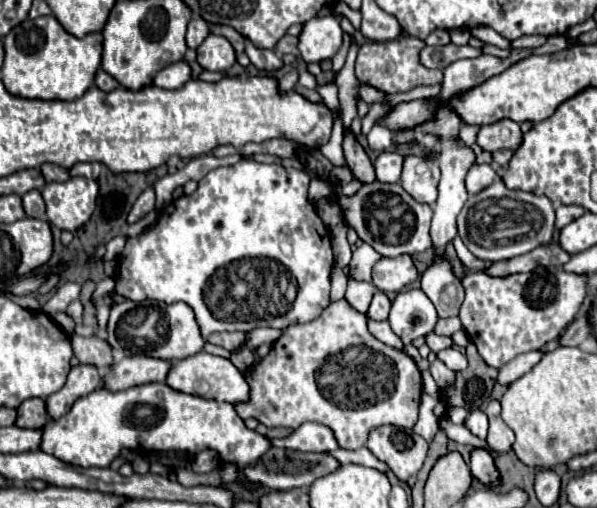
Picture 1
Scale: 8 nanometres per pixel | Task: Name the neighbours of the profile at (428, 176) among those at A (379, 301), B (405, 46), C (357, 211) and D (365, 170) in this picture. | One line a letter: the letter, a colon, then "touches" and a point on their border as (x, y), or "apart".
A: apart
B: apart
C: touches (413, 197)
D: apart

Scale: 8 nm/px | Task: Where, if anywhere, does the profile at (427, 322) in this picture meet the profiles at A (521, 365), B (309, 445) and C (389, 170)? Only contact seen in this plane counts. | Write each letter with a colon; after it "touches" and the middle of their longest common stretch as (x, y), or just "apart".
A: apart
B: apart
C: apart

